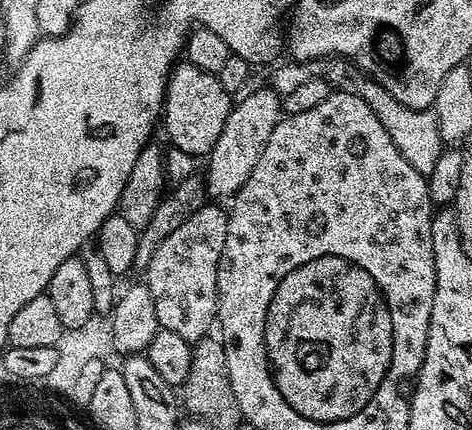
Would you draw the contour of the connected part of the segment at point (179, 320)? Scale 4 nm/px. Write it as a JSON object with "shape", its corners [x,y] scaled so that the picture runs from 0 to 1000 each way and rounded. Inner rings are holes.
{"shape":[[[434,472],[411,491],[390,519],[379,521],[350,551],[326,584],[309,628],[309,660],[326,693],[326,716],[335,721],[335,751],[352,770],[371,770],[386,788],[409,798],[443,781],[460,753],[458,742],[458,642],[470,574],[479,574],[479,528],[483,488],[466,472]]]}

